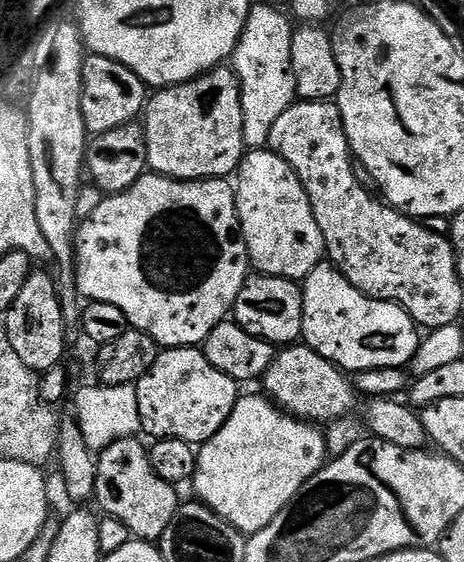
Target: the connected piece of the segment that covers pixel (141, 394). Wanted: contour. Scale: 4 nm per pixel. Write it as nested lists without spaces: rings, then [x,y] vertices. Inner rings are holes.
[[[172,345],[160,351],[145,375],[135,380],[143,426],[172,439],[207,441],[236,408],[237,380],[217,365],[199,346]]]

